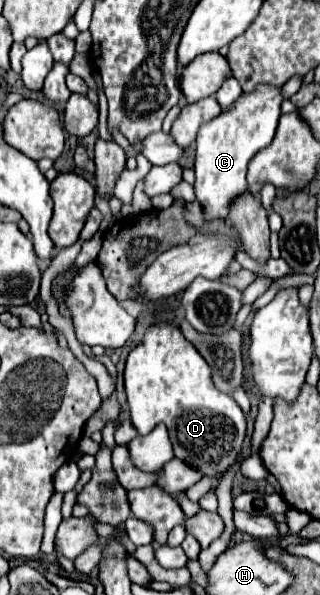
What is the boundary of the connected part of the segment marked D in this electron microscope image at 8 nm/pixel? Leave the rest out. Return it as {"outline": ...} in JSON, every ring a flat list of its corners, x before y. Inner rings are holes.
{"outline":[[173,323,151,325,143,341,131,349,125,363,125,393,139,435,147,435,157,423,165,423,175,457,185,459,203,475,219,479,243,449,247,435,243,411,233,397,215,389,207,361]]}

